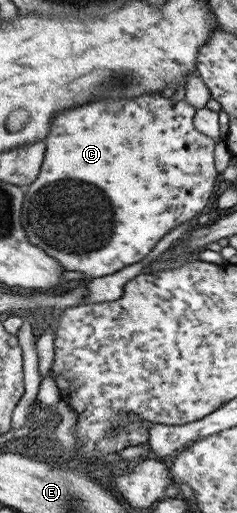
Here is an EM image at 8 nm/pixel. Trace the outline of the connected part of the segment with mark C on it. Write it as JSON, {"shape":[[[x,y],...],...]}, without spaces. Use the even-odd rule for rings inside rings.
{"shape":[[[145,93],[145,95],[133,97],[131,101],[121,101],[121,103],[99,101],[99,103],[81,105],[77,109],[67,109],[67,111],[57,113],[57,117],[51,119],[51,129],[45,137],[45,159],[41,163],[39,175],[34,177],[35,181],[23,188],[25,195],[20,209],[20,221],[29,243],[57,261],[63,270],[79,271],[81,275],[89,279],[97,278],[111,275],[126,265],[141,261],[170,229],[183,222],[187,223],[195,214],[200,214],[201,209],[207,205],[213,193],[213,185],[215,185],[217,172],[213,168],[213,146],[216,142],[193,128],[195,110],[195,107],[189,105],[185,99],[176,101],[171,97],[164,98],[161,93]]]}

